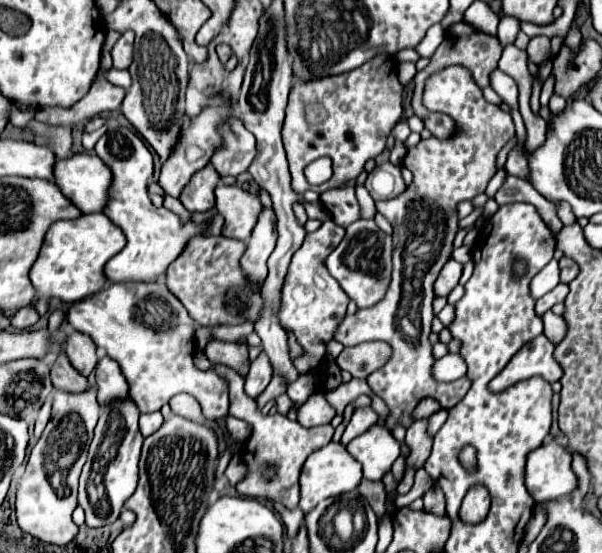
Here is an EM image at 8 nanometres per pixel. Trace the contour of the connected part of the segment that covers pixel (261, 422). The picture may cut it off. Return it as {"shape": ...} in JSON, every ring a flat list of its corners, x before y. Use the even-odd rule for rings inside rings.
{"shape":[[214,366,218,374,222,374,230,382,230,416,240,418,252,426,252,436,244,444,242,458,248,466,248,476,236,484,236,490,244,496,252,498,272,498,282,502,288,508,296,508,300,500,300,470,306,462,306,458,316,452,318,448,326,446,334,436,334,426,316,426,316,428,304,428,298,422,288,420,284,414,264,416,254,400,246,398,244,394,244,378,226,366]]}

